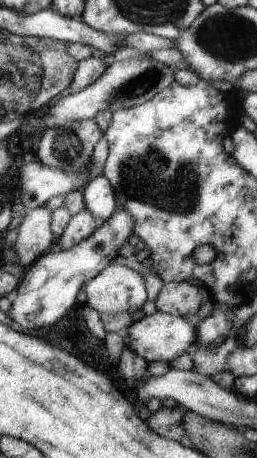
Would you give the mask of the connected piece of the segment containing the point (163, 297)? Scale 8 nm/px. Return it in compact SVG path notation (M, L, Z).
M172 281L162 287L156 298L156 309L171 315L195 315L206 298L206 293L192 282Z

